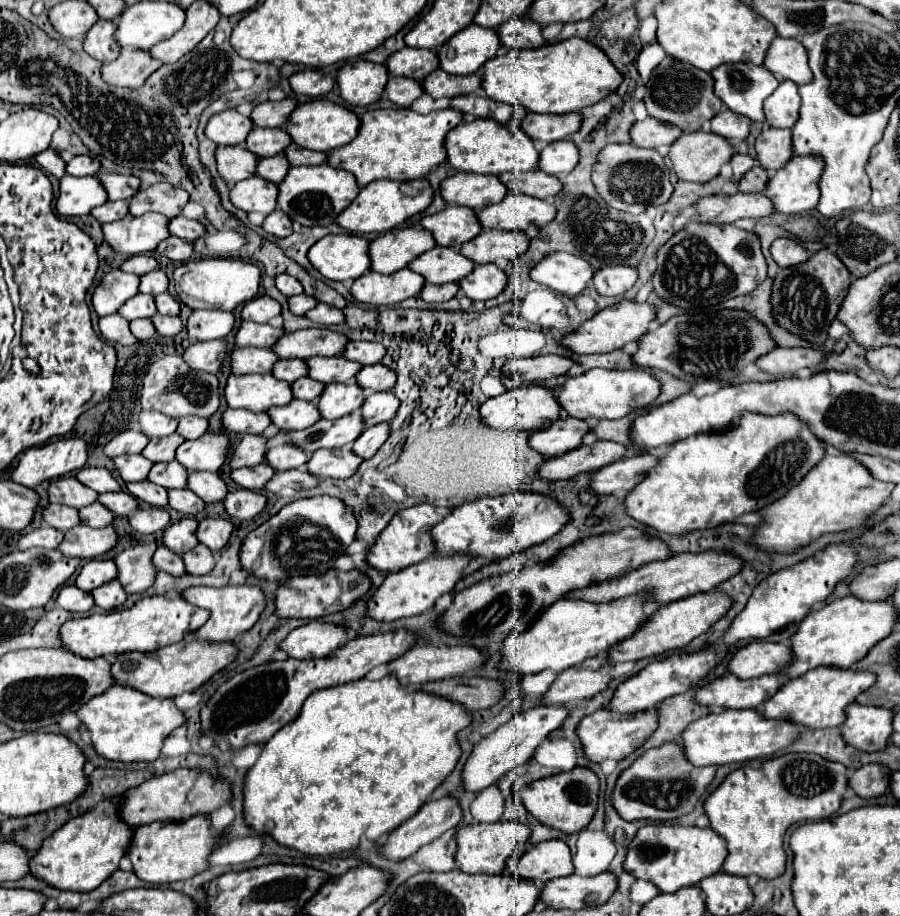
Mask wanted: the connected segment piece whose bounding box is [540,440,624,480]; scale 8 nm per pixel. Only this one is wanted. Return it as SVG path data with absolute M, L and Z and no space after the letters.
M596 442L592 446L580 446L574 448L558 458L546 460L540 468L540 476L544 480L566 480L566 478L574 478L580 472L588 472L588 470L598 470L614 460L622 458L622 444L618 442Z

